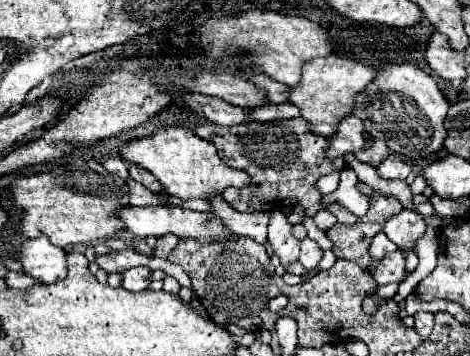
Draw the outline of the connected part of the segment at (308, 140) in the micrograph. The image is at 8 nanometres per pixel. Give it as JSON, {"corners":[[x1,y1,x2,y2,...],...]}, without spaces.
{"corners":[[291,118,291,120,277,120,269,124,261,122,251,122,251,124,237,124,237,126,219,126,219,124,205,124,197,126,195,134,211,140,219,156,229,162,235,168,245,170,251,174,253,184,241,188,241,190,225,190,225,200,237,210,237,212,259,212,259,210,281,210,291,208,291,206,303,206,307,216,315,216,319,210,331,212,341,224,355,224,359,222,355,214,351,214,345,206,333,202,333,204,323,204,321,202,321,192,317,190,315,182,331,174,335,170,345,168,343,158,333,158,329,160,325,150,327,150,327,138,311,134,307,122,303,118]]}

